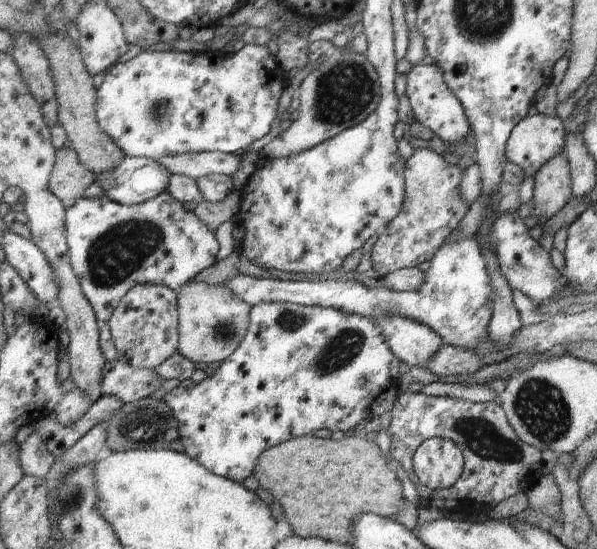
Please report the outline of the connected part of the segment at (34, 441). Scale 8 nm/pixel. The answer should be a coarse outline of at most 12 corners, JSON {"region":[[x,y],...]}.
{"region":[[38,432],[19,444],[26,475],[45,479],[55,458]]}

